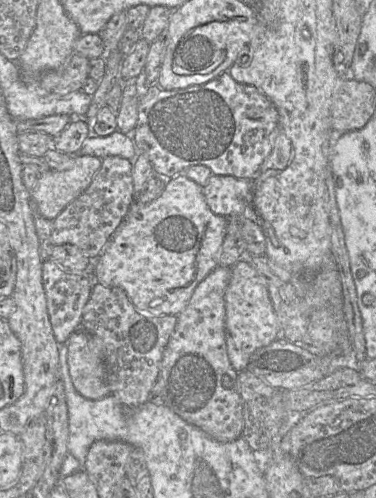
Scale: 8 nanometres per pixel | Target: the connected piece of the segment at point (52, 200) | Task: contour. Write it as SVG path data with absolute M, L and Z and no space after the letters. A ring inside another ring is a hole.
M73 155L74 166L66 171L49 170L38 178L31 191L41 216L54 220L63 209L91 184L102 159L90 155Z

